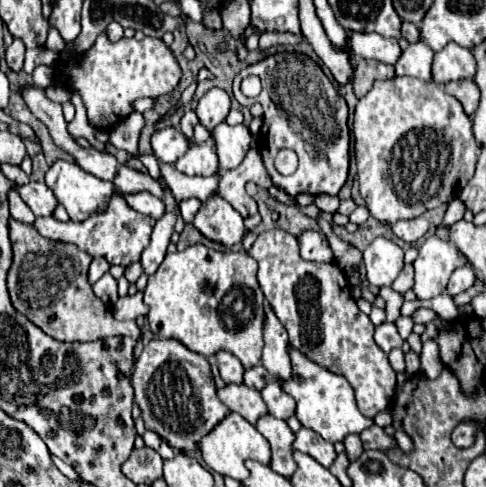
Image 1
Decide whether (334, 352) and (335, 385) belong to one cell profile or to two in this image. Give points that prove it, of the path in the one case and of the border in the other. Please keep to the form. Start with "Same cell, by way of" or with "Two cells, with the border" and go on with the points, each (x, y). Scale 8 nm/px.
Two cells, with the border (307, 356), (312, 362), (319, 364), (322, 368), (334, 372), (334, 374), (344, 376), (352, 385), (357, 403)

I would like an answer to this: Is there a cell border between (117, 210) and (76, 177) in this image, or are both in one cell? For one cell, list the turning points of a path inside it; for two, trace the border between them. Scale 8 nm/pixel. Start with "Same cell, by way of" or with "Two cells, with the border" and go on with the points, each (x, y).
Two cells, with the border (71, 219), (75, 223), (80, 223), (94, 214), (104, 213), (115, 193)

